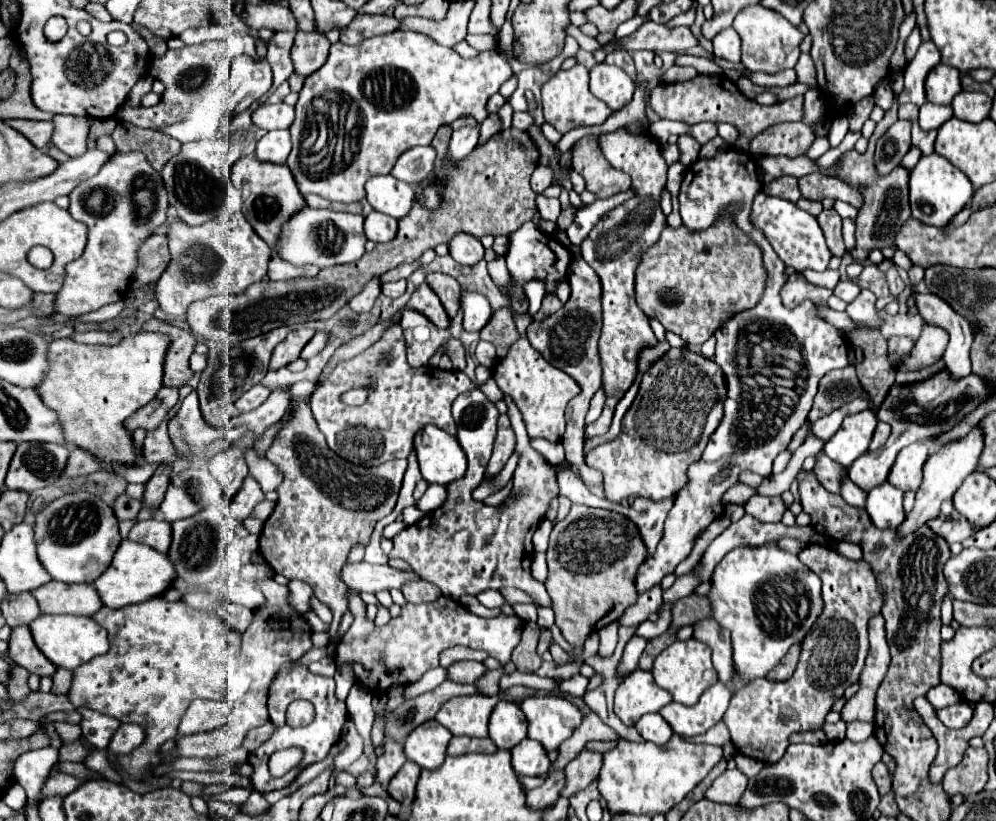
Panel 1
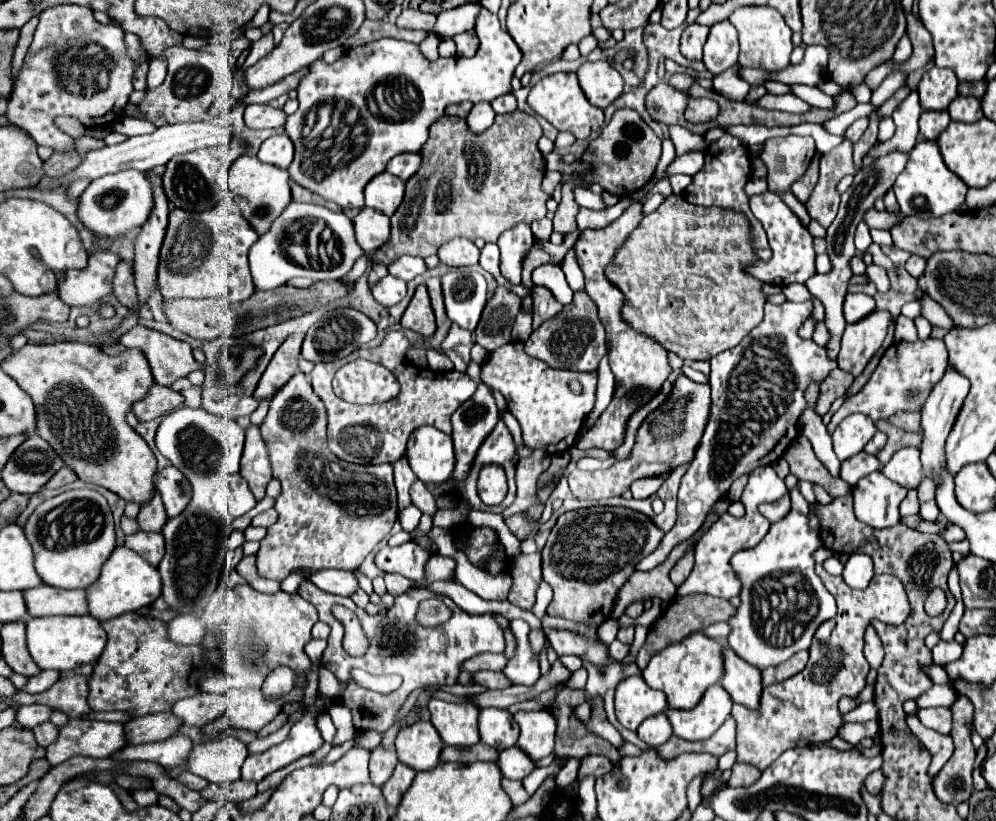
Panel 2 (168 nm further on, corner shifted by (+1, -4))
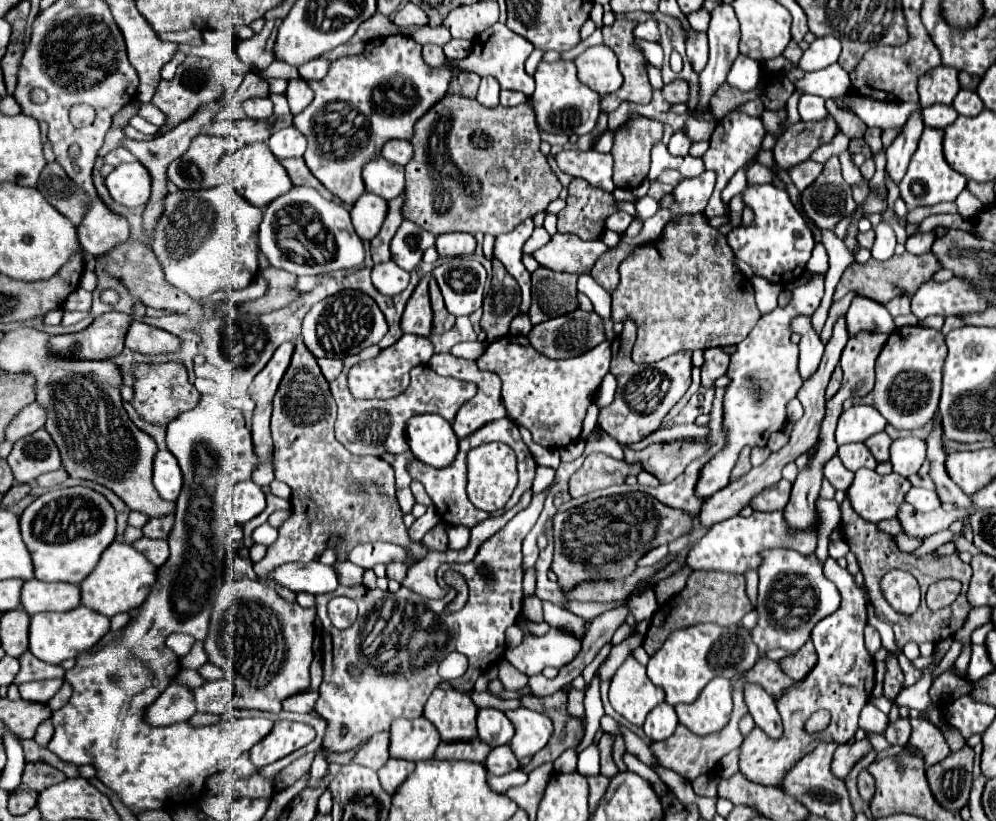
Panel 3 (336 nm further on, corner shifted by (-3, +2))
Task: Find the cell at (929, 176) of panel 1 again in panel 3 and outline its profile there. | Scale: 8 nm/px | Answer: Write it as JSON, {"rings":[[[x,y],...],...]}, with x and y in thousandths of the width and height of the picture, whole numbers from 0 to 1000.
{"rings":[[[929,156],[923,168],[923,180],[915,192],[913,207],[909,217],[903,224],[905,241],[911,248],[913,256],[921,251],[937,251],[941,246],[957,246],[971,227],[971,217],[967,217],[963,210],[955,207],[951,195],[947,192],[947,158],[943,156]]]}

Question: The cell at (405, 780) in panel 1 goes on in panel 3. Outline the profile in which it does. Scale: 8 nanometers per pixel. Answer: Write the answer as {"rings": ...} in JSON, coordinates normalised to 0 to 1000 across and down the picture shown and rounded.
{"rings":[[[391,923],[389,931],[379,940],[381,952],[389,967],[397,967],[397,962],[403,957],[403,952],[417,938],[417,928],[411,926],[397,926]]]}

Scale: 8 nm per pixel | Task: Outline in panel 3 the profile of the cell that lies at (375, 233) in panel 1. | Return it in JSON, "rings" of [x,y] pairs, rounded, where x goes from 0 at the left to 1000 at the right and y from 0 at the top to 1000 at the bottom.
{"rings":[[[366,234],[352,253],[352,270],[362,292],[372,292],[381,280],[389,261],[389,244],[379,236]]]}

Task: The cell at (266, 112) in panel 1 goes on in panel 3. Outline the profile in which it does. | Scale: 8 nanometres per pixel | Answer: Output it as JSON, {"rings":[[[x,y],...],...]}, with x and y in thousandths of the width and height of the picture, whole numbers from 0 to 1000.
{"rings":[[[250,119],[244,124],[244,136],[248,144],[272,144],[274,141],[274,124],[270,119]]]}

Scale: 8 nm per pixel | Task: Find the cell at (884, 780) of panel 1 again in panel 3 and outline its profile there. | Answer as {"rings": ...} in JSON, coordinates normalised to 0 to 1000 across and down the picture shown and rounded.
{"rings":[[[864,938],[860,945],[860,960],[862,960],[862,970],[866,974],[874,974],[877,965],[879,965],[879,950],[874,948],[874,943],[870,938]]]}

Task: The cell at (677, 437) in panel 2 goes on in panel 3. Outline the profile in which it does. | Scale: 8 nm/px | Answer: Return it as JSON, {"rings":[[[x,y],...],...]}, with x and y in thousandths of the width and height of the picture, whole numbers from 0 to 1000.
{"rings":[[[603,551],[599,553],[591,553],[585,563],[585,568],[573,580],[571,585],[571,602],[573,607],[581,607],[587,604],[595,597],[603,597],[603,594],[611,594],[615,590],[626,590],[630,577],[642,577],[644,568],[638,565],[630,565],[628,560],[615,560]]]}

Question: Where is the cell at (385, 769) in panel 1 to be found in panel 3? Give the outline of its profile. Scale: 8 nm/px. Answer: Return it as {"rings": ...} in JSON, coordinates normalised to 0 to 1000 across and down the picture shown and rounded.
{"rings":[[[381,892],[372,896],[364,909],[358,911],[354,928],[368,933],[372,938],[381,938],[391,926],[391,892]]]}

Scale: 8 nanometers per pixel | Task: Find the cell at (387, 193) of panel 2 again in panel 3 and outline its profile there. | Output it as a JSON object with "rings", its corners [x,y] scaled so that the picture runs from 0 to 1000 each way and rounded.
{"rings":[[[381,190],[364,205],[364,222],[370,234],[393,244],[407,231],[407,207]]]}

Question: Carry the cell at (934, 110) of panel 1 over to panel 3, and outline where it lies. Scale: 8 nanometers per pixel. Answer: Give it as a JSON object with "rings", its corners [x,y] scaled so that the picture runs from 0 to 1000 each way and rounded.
{"rings":[[[939,127],[933,132],[927,132],[927,149],[929,153],[935,156],[951,156],[953,151],[957,151],[961,144],[961,136],[957,134],[957,129],[949,129],[949,127]]]}

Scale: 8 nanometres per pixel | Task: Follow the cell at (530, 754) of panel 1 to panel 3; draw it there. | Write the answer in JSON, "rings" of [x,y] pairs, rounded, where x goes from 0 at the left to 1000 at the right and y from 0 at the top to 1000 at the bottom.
{"rings":[[[507,906],[507,909],[499,909],[493,914],[493,918],[489,921],[489,928],[485,928],[485,933],[489,935],[491,943],[495,945],[505,945],[513,938],[519,938],[521,935],[521,928],[517,923],[517,918],[513,916],[513,911]]]}

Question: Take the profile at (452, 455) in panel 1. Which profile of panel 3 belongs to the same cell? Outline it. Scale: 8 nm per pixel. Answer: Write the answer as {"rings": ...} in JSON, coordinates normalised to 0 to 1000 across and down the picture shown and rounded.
{"rings":[[[421,504],[409,514],[409,533],[419,560],[447,570],[457,560],[459,531],[455,519],[441,504]]]}

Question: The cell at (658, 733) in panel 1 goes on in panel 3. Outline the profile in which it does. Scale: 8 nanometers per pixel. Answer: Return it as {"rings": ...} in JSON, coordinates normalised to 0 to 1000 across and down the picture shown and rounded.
{"rings":[[[666,855],[666,857],[658,860],[658,865],[654,865],[654,870],[650,872],[650,877],[646,882],[646,889],[656,904],[662,904],[662,901],[670,901],[678,892],[680,882],[682,879],[680,879],[680,870],[678,870],[676,860]]]}

